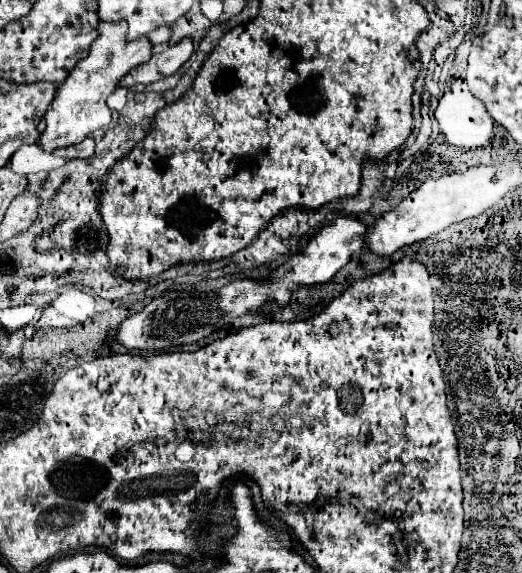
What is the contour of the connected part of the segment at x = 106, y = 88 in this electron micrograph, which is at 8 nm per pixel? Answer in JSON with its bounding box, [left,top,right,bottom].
[39,22,151,150]

